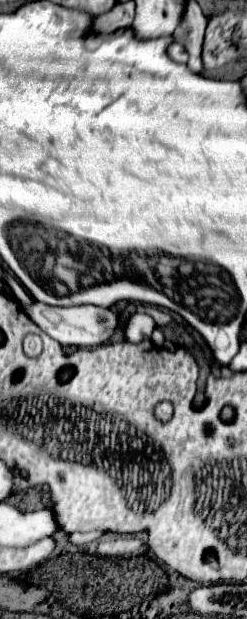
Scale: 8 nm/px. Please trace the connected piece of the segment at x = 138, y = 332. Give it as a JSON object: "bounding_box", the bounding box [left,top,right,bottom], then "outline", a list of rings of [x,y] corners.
{"bounding_box":[124,312,156,344],"outline":[[[134,312],[134,314],[130,314],[130,318],[128,318],[126,326],[124,326],[124,340],[134,342],[134,344],[142,342],[142,340],[150,338],[154,328],[156,328],[156,324],[148,314]]]}

